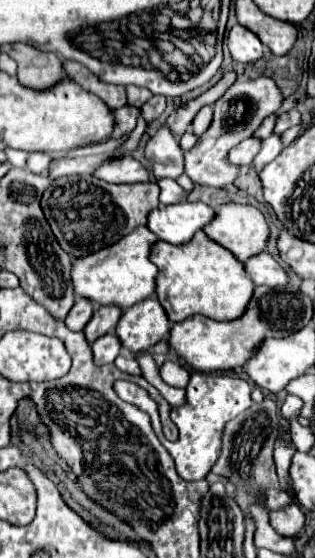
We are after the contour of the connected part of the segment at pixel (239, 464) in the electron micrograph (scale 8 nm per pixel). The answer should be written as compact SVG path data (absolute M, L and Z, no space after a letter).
M266 398L262 404L252 404L248 410L244 410L240 416L236 416L224 426L222 450L216 464L212 466L212 472L236 484L238 488L236 500L244 512L248 512L248 504L254 500L260 488L266 490L266 510L278 510L292 502L292 498L280 490L274 460L272 460L274 442L278 436L278 418L280 414L274 400Z

